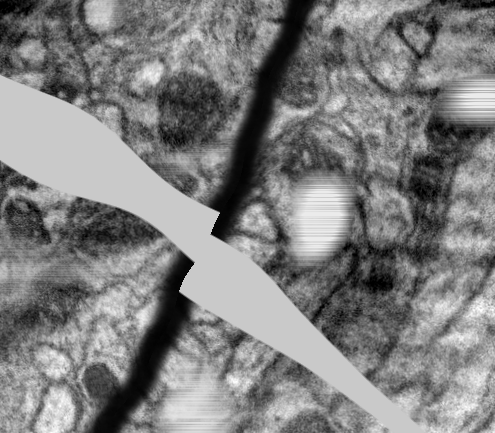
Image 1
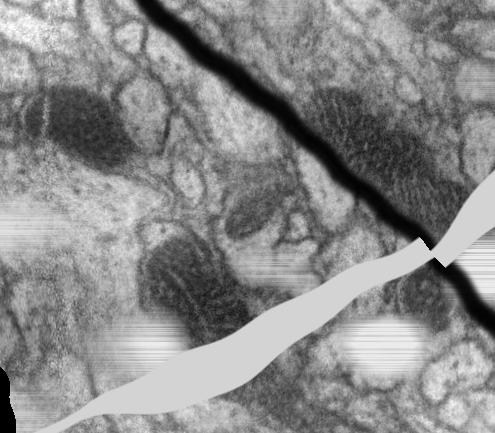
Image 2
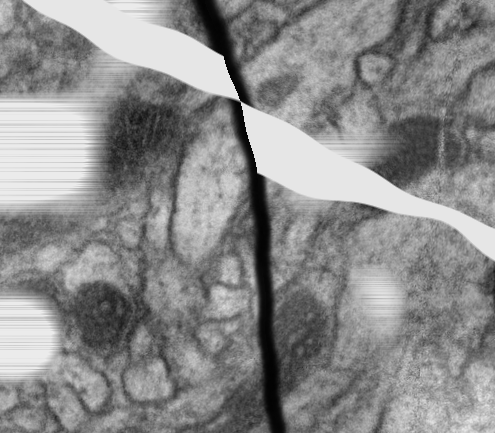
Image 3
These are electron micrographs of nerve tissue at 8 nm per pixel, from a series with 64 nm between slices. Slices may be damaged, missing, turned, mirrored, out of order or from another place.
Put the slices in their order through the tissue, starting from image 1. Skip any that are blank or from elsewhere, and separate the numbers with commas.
1, 3, 2

